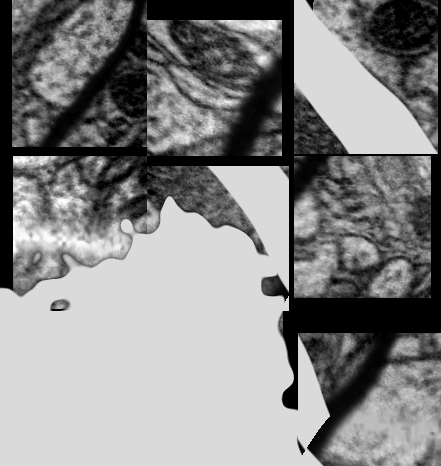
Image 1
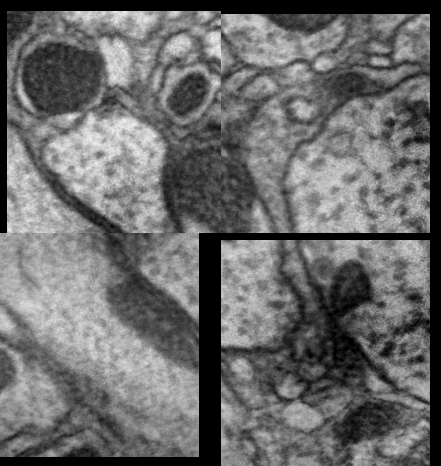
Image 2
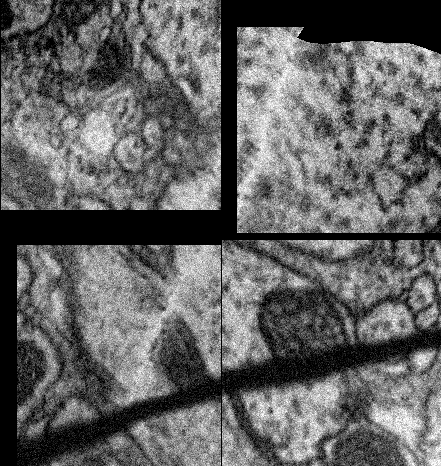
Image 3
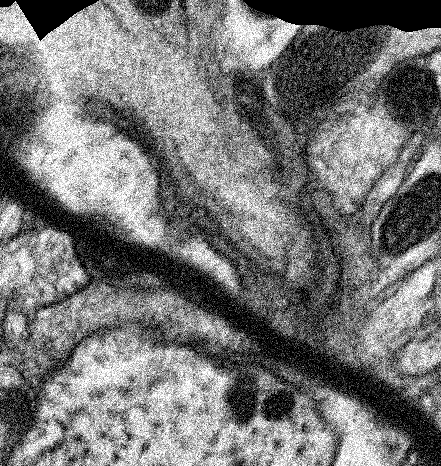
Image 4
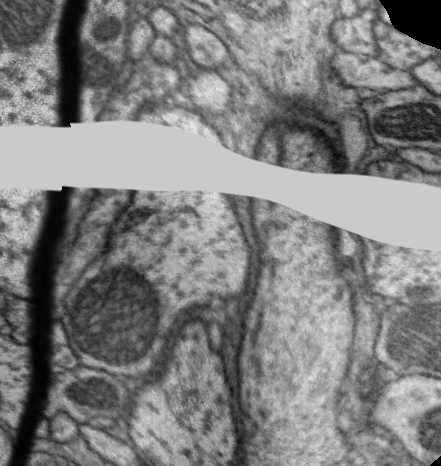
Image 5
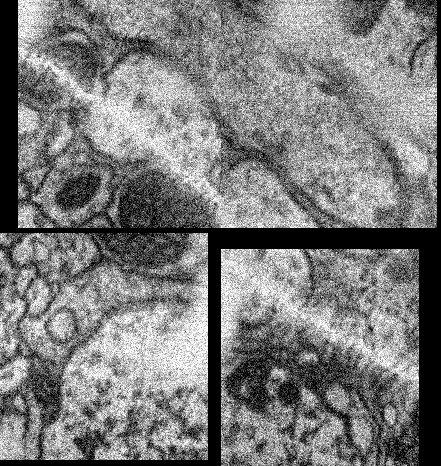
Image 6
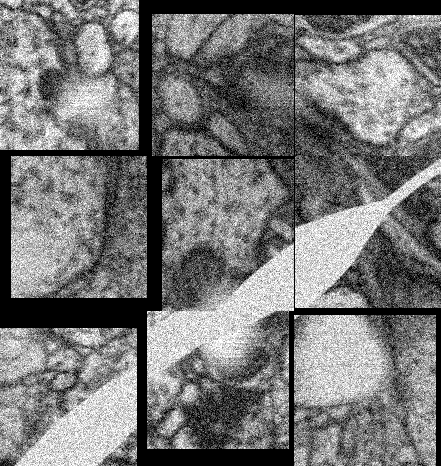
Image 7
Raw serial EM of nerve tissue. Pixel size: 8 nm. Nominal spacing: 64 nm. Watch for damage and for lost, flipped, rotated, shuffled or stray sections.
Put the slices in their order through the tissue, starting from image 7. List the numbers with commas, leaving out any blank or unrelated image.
7, 1, 4, 5, 6, 3, 2

